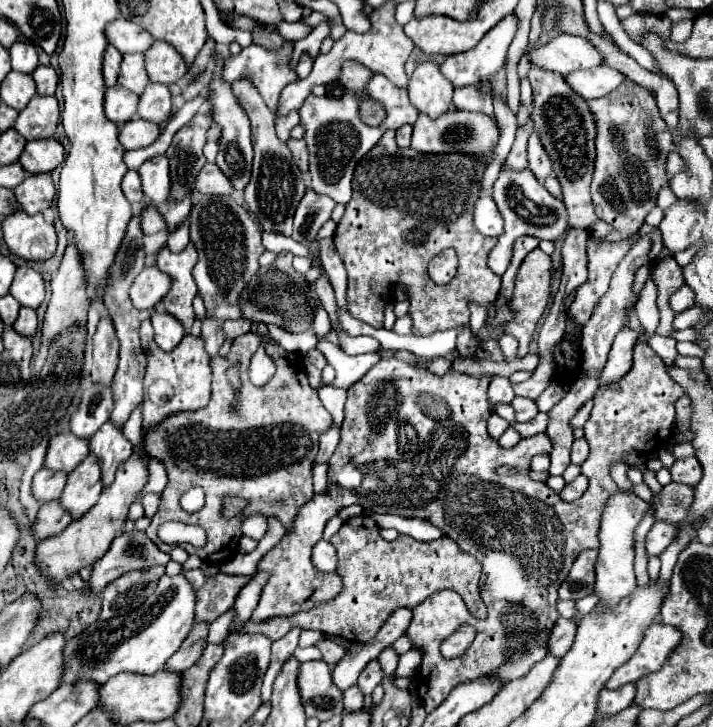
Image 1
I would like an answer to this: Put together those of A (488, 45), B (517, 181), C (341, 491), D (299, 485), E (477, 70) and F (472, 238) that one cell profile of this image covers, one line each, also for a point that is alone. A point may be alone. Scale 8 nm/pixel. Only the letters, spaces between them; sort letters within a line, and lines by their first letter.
A E
B
C
D
F

